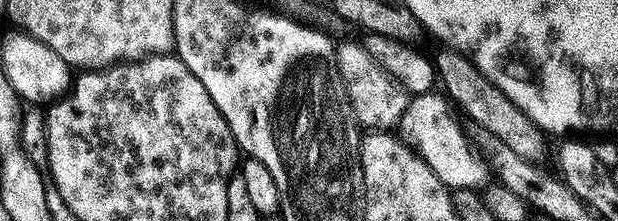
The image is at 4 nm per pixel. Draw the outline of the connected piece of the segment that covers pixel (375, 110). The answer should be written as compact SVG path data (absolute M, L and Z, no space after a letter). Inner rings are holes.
M343 41L335 48L335 60L351 103L351 114L364 128L375 133L398 128L401 113L405 113L409 92L394 79L381 65L369 57L362 42ZM364 123L364 124L363 124Z

